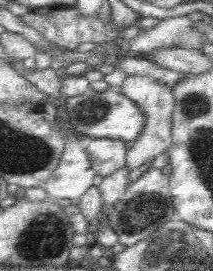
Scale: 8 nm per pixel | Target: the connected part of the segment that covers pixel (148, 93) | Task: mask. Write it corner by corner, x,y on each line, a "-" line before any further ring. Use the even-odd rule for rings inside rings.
127,76
119,90
129,100
132,100
144,114
144,127
136,138
132,147
127,150
126,163
127,171
133,172
141,166
149,166
153,159
163,152
167,152
172,139
172,112
174,109
174,96
172,88
167,87
152,78
144,76

